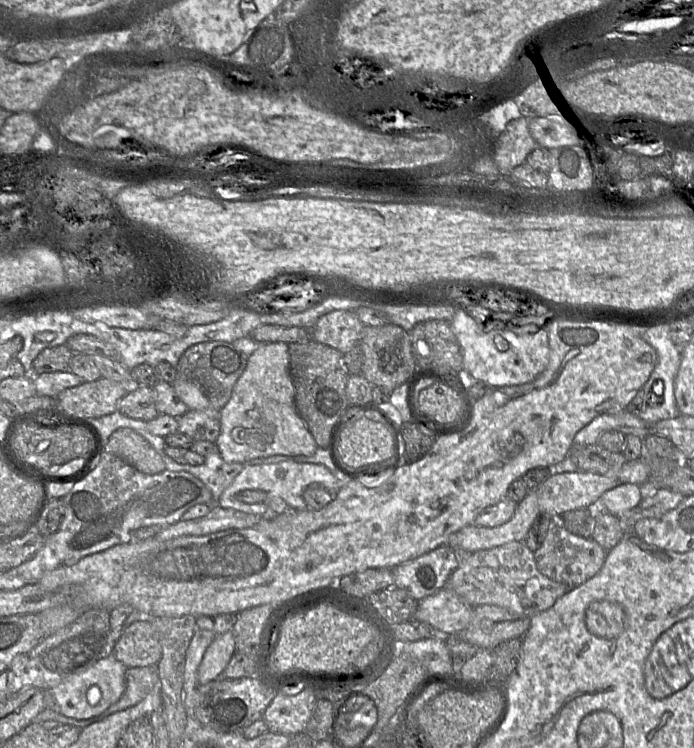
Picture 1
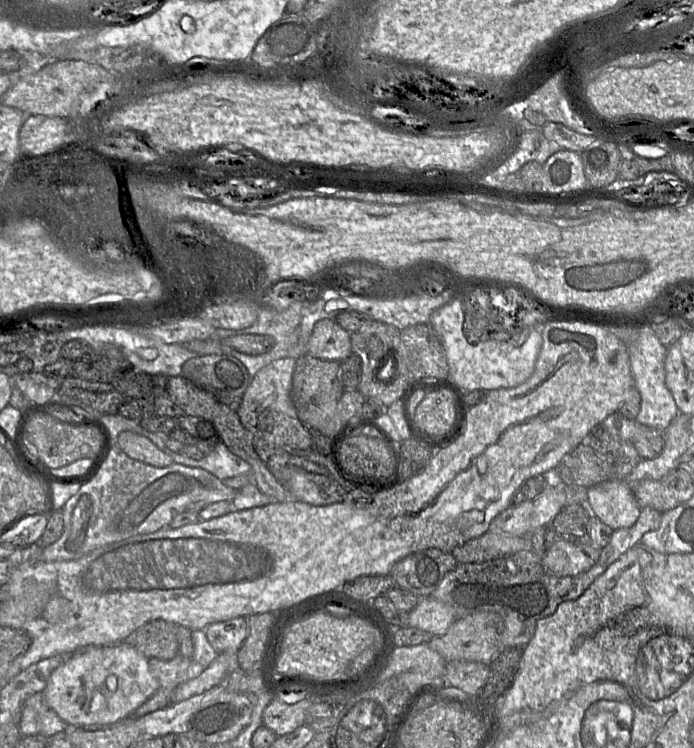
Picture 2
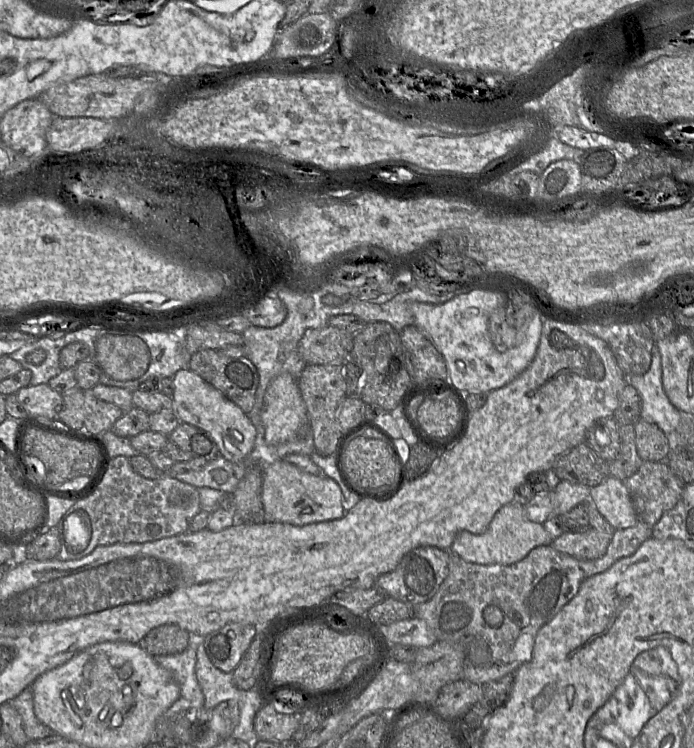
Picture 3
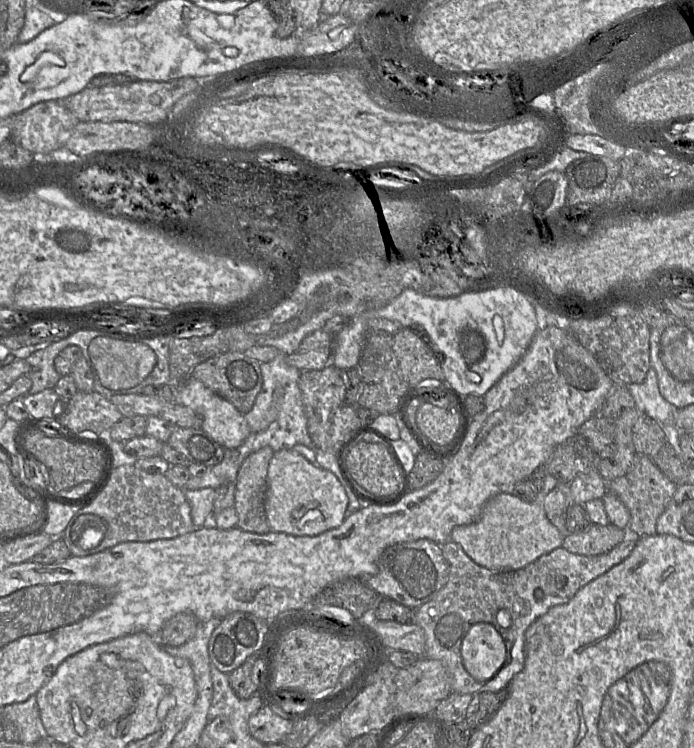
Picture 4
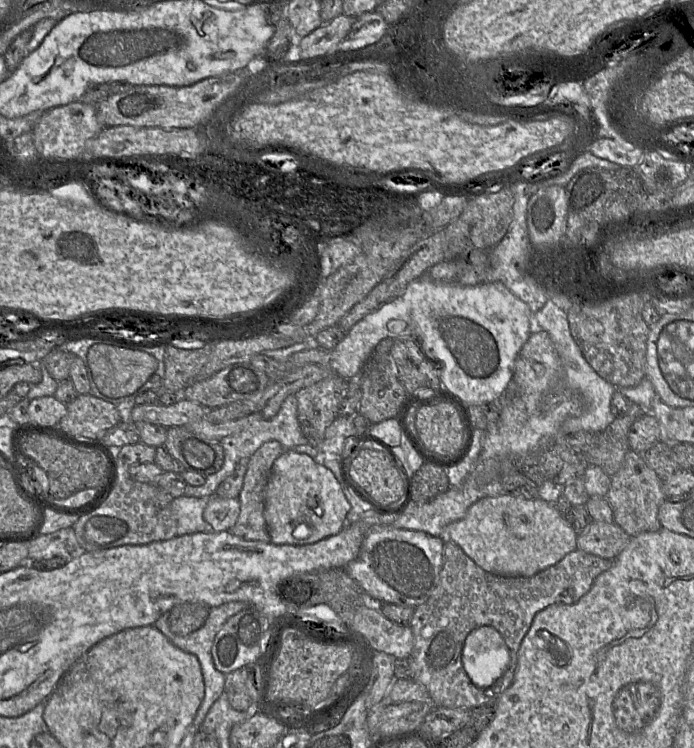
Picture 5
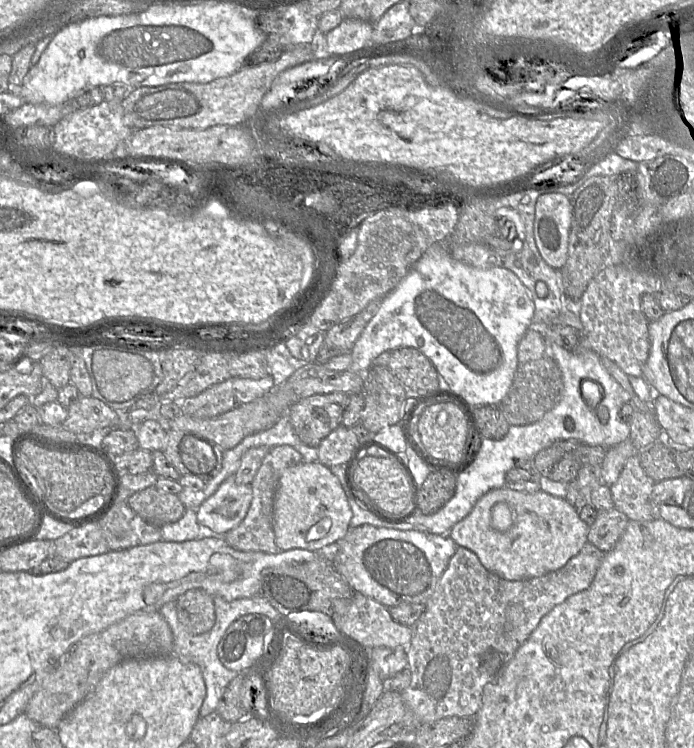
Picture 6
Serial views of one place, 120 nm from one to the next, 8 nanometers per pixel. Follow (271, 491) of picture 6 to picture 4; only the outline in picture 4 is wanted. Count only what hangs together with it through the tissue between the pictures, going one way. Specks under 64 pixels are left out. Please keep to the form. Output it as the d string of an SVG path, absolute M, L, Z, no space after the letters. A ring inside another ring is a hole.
M265 446L250 454L239 468L234 508L238 516L237 528L246 532L270 532L264 504L268 467L273 455L274 450L270 446Z

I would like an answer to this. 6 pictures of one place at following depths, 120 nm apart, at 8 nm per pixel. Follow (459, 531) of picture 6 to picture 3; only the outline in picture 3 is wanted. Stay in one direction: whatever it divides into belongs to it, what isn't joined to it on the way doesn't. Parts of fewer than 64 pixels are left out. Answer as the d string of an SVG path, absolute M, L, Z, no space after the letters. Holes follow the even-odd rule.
M514 501L503 506L494 515L484 533L459 532L450 547L450 551L471 563L511 565L524 559L535 547L550 545L553 540L543 524L529 520L525 514L524 505Z

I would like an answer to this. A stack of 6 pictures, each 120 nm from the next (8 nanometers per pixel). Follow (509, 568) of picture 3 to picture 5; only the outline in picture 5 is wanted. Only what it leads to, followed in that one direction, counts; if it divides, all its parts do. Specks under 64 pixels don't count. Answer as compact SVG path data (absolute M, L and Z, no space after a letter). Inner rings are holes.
M446 541L439 583L432 596L423 605L415 609L410 622L414 634L414 647L408 658L412 669L412 679L427 689L435 707L472 710L484 704L493 703L495 698L511 686L516 668L507 665L502 676L491 687L477 687L470 680L462 662L462 651L467 636L478 627L494 627L507 644L509 660L510 655L518 656L521 642L538 612L553 604L577 603L591 589L595 579L601 573L607 571L613 565L613 562L613 559L605 559L577 549L534 576L500 576L484 571L459 546L451 541Z

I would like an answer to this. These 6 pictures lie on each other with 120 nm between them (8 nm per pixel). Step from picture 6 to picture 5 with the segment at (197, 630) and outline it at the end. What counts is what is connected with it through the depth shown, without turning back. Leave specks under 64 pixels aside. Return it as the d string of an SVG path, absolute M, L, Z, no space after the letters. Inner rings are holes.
M184 602L174 606L169 611L171 632L178 636L186 636L200 629L209 616L210 608L196 602Z

